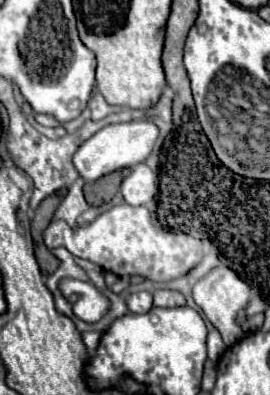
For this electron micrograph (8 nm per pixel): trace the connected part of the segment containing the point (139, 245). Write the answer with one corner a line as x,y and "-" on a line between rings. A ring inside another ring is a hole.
127,203
111,207
95,221
77,229
71,229
61,219
53,219
43,233
43,239
47,249
65,247
71,255
87,259
119,277
139,275
157,283
187,275
203,259
203,243
199,239
193,239
187,233
169,233
157,229
151,223
151,215
145,207
131,207

